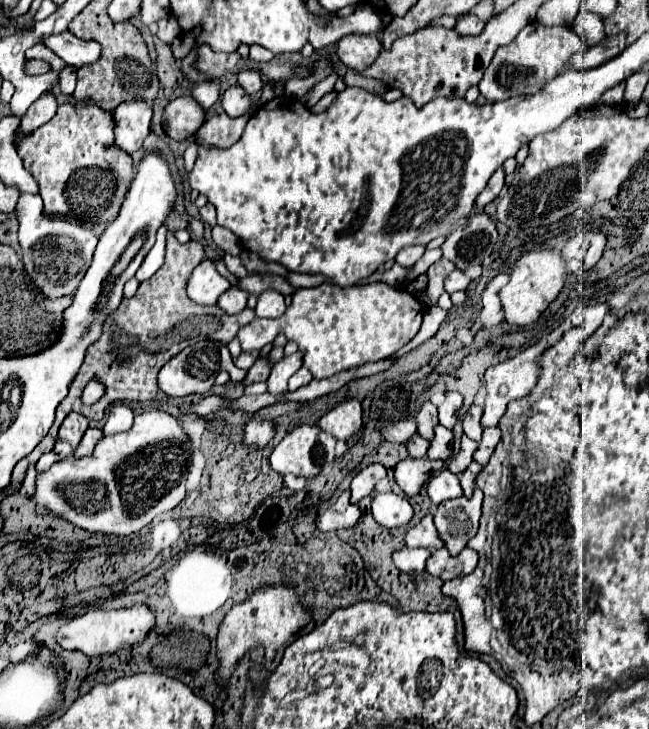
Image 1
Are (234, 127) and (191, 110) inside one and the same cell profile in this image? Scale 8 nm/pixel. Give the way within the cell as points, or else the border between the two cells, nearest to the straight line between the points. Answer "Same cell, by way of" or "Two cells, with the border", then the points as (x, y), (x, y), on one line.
Two cells, with the border (193, 137), (193, 135), (197, 132), (197, 129), (199, 129), (201, 125), (205, 124), (206, 119)

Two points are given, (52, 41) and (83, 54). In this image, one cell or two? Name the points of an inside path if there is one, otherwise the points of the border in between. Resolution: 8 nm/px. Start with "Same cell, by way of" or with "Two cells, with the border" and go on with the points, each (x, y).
Same cell, by way of (68, 50)

